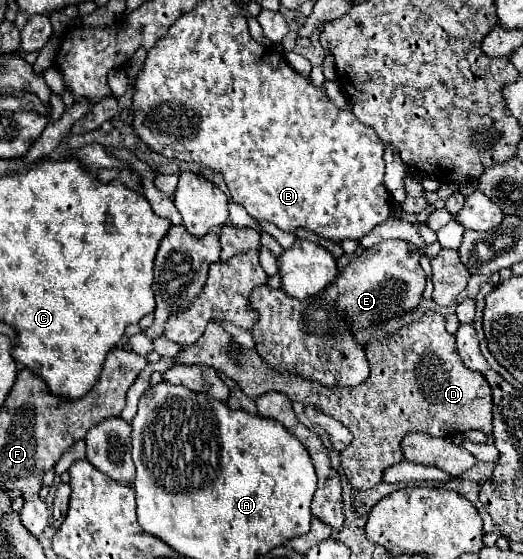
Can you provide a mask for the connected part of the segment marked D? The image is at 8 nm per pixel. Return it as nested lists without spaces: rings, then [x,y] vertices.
[[[425,311],[417,321],[389,337],[371,339],[365,345],[371,371],[357,387],[329,387],[297,373],[277,373],[255,349],[241,349],[239,365],[235,365],[229,353],[225,353],[229,345],[235,345],[231,335],[219,323],[209,323],[197,345],[177,353],[173,365],[209,365],[235,379],[251,399],[257,399],[269,389],[277,389],[291,397],[291,401],[315,405],[341,421],[353,433],[353,441],[341,451],[341,465],[353,489],[371,489],[379,485],[387,467],[405,461],[401,441],[407,433],[417,431],[431,437],[455,437],[469,429],[491,433],[493,427],[491,387],[483,373],[463,365],[455,349],[455,337],[445,329],[445,319],[437,311]]]

